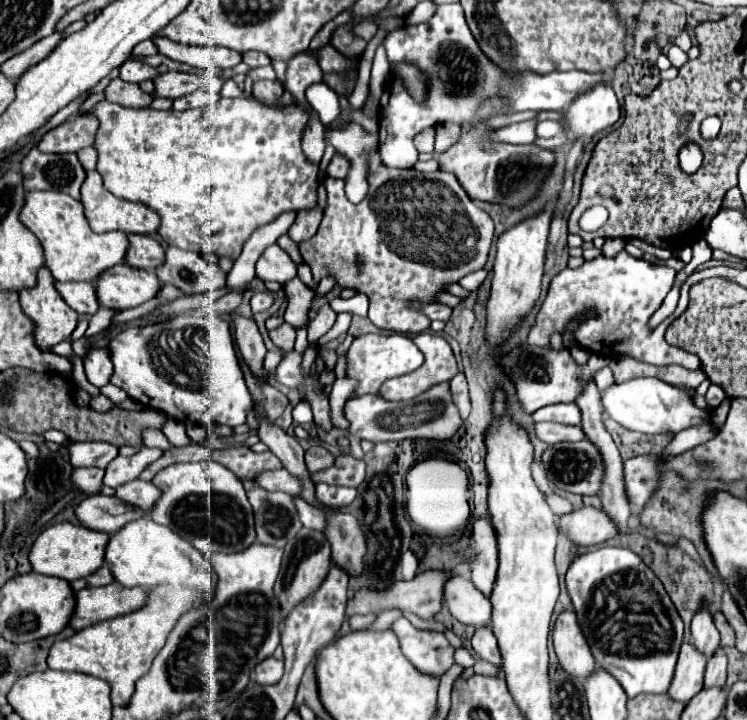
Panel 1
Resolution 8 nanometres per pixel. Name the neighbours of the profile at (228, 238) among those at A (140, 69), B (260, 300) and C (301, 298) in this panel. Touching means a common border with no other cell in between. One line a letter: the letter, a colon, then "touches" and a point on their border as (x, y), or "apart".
A: apart
B: apart
C: apart

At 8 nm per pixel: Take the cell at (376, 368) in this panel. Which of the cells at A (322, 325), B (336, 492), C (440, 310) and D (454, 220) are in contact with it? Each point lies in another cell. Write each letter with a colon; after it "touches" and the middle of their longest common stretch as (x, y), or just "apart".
A: apart
B: apart
C: apart
D: touches (400, 332)

